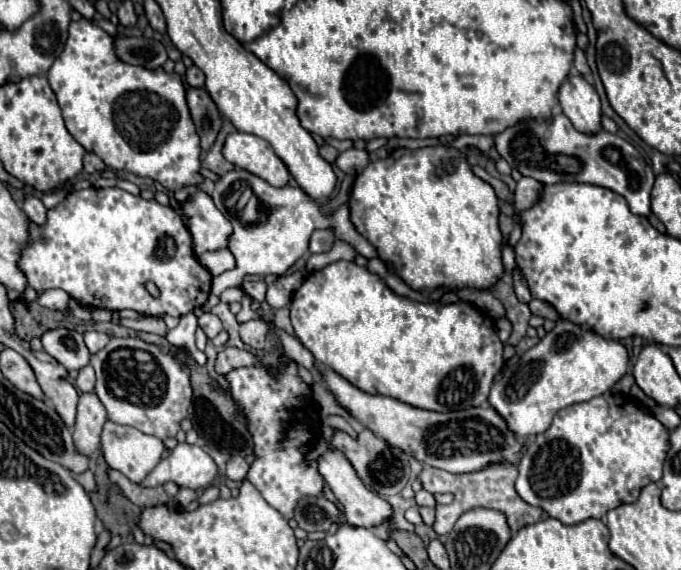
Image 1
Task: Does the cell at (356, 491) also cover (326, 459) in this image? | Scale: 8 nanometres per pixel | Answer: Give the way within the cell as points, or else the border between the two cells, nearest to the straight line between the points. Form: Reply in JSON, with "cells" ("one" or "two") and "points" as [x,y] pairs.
{"cells":"one","points":[[343,473]]}

